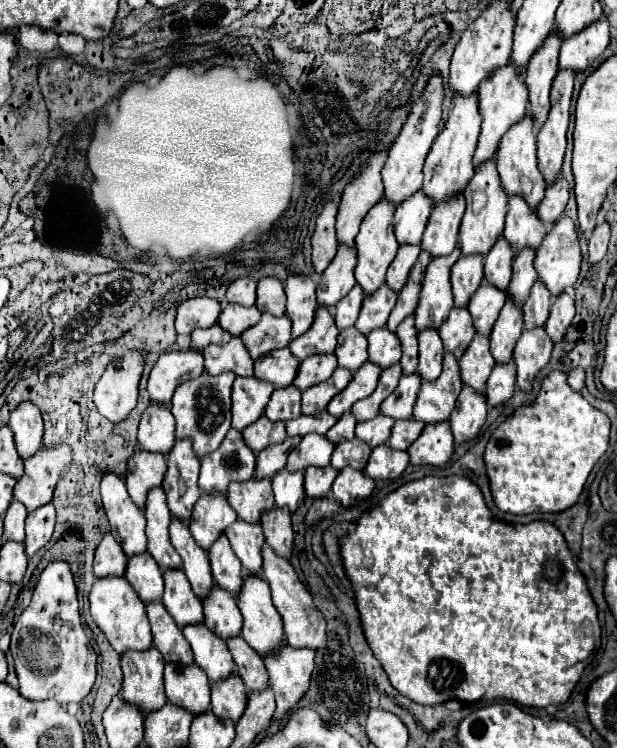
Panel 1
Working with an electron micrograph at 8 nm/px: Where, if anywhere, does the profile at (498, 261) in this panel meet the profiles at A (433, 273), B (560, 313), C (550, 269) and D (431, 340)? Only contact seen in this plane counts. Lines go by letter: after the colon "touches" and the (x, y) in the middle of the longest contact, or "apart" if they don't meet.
A: apart
B: apart
C: apart
D: apart

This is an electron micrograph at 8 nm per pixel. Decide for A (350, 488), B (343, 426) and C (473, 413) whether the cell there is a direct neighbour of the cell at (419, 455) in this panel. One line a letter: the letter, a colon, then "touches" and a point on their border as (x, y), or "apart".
A: apart
B: apart
C: touches (451, 431)

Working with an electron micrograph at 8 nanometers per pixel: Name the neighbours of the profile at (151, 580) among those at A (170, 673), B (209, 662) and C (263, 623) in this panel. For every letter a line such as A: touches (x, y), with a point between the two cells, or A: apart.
A: apart
B: apart
C: apart

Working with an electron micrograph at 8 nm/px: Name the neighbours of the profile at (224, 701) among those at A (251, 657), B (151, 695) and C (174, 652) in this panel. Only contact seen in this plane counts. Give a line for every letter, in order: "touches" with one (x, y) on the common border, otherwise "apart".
A: touches (242, 681)
B: apart
C: apart

